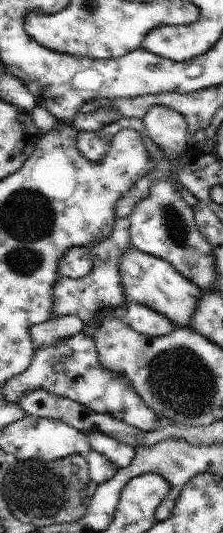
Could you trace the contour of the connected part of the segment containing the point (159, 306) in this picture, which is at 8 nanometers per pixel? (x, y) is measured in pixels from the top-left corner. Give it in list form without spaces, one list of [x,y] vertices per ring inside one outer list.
[[[131,247],[121,257],[119,273],[121,273],[121,281],[123,281],[121,285],[125,289],[127,300],[132,300],[149,307],[149,309],[154,309],[163,317],[167,317],[176,328],[191,328],[193,315],[195,315],[197,303],[201,301],[203,292],[197,285],[187,281],[181,273],[177,273],[171,263]]]

